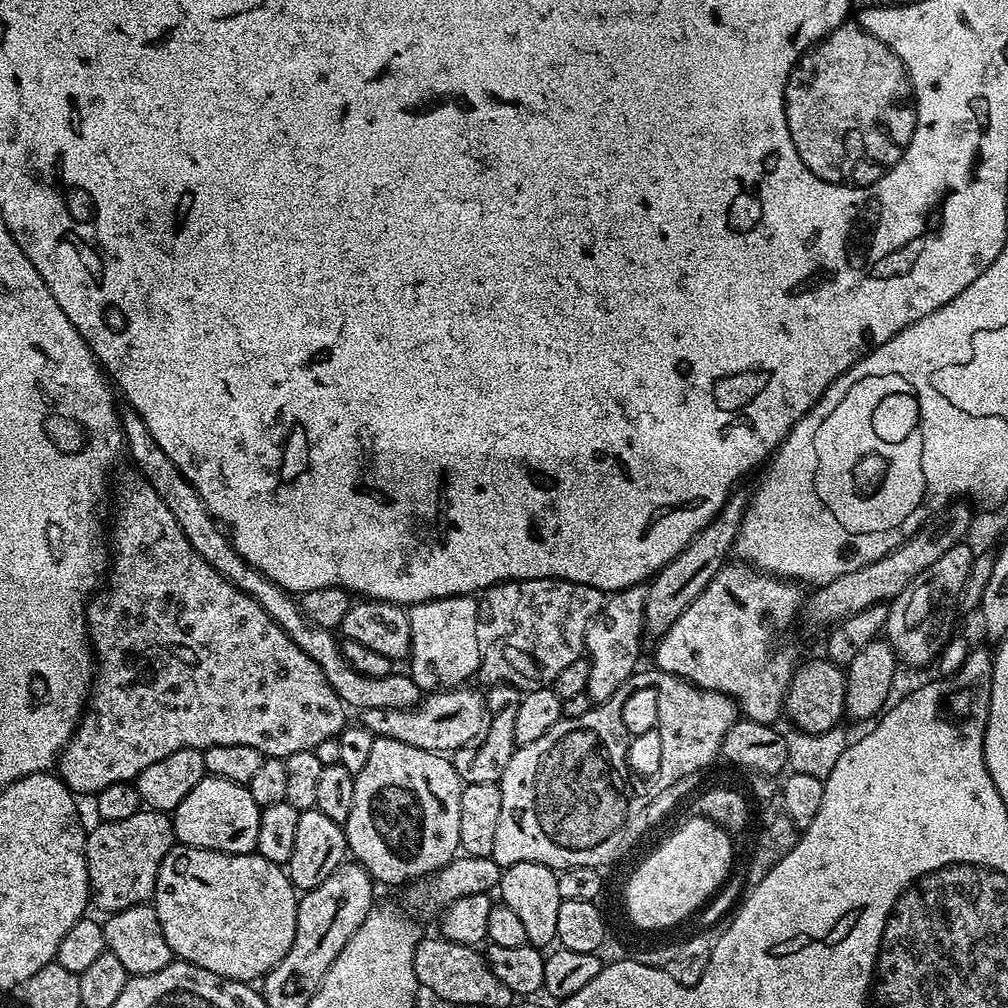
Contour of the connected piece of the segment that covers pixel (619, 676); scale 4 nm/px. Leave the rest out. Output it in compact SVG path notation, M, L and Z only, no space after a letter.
M635 584L632 588L623 588L620 592L614 592L611 593L605 599L604 602L604 609L602 609L599 614L597 614L594 619L590 622L590 626L586 630L586 638L584 639L584 652L586 653L586 659L588 661L588 665L590 666L590 682L588 683L588 690L586 693L587 699L592 699L592 702L603 702L605 700L608 700L613 696L614 693L618 691L619 688L623 684L629 683L633 678L632 671L636 668L636 663L640 660L640 639L643 638L643 636L646 636L646 625L644 623L644 611L646 610L646 594L648 593L647 587L645 587L644 584Z

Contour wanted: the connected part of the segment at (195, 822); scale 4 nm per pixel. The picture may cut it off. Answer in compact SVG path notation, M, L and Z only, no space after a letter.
M205 775L204 780L198 782L198 786L194 786L194 790L190 790L171 813L172 831L179 843L192 848L246 856L256 852L260 809L245 785Z

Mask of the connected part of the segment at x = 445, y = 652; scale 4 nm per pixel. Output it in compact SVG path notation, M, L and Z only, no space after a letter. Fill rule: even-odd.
M467 595L427 600L407 609L411 644L407 671L421 693L459 688L479 673L477 607L477 601Z

